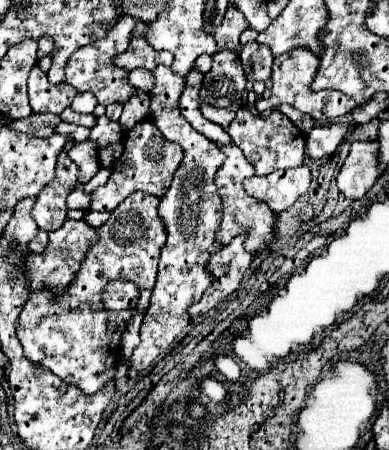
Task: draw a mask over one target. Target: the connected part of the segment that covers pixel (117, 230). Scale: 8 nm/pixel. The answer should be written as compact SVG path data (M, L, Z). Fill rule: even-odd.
M132 193L130 197L126 197L112 211L110 219L100 229L96 229L98 241L86 251L80 271L70 283L70 289L66 289L62 297L50 297L50 291L46 289L32 291L22 309L18 329L18 337L28 361L50 369L62 381L80 387L88 395L94 395L98 389L102 389L102 385L114 379L116 363L120 359L122 333L126 331L128 319L136 313L136 309L106 311L100 297L108 279L134 281L140 289L154 287L160 249L166 243L166 229L162 219L158 217L158 203L158 197L144 193ZM56 303L60 303L68 311L80 311L78 333L76 329L70 333L70 323L62 321L62 317L48 315L52 313Z

